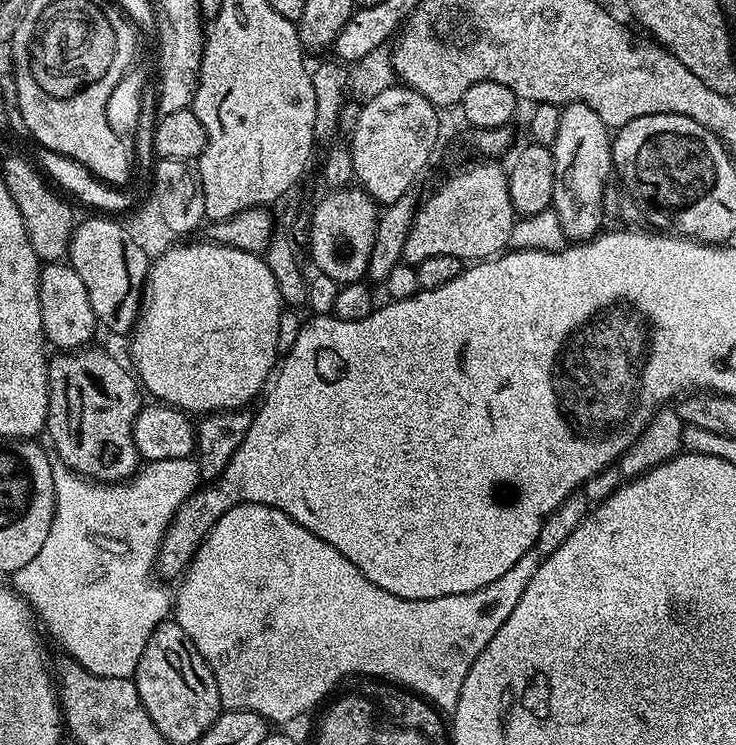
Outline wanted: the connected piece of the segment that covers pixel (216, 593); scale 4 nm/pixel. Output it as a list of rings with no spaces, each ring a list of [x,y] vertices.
[[[239,504],[226,514],[222,514],[220,521],[208,531],[208,537],[200,543],[196,555],[183,573],[179,581],[180,589],[174,592],[174,623],[182,626],[182,630],[186,630],[198,654],[202,654],[202,658],[210,666],[214,674],[214,682],[218,682],[221,705],[225,709],[253,711],[264,716],[269,722],[277,720],[278,723],[284,724],[287,720],[310,711],[343,676],[348,676],[351,672],[361,672],[364,676],[385,676],[388,682],[404,684],[400,686],[424,697],[429,705],[437,704],[441,708],[437,708],[441,713],[451,714],[456,711],[458,694],[462,694],[462,682],[466,682],[466,674],[470,674],[470,666],[474,666],[474,658],[478,658],[478,654],[486,650],[486,642],[490,642],[490,638],[498,634],[498,626],[502,626],[502,622],[510,618],[510,610],[518,606],[518,598],[522,598],[522,590],[526,590],[530,578],[534,578],[534,570],[538,570],[541,559],[540,553],[535,550],[522,554],[522,558],[518,558],[518,562],[514,562],[514,566],[510,566],[510,570],[506,570],[502,578],[490,582],[490,586],[482,586],[482,590],[454,594],[446,598],[407,600],[390,594],[390,590],[382,590],[382,586],[374,586],[374,582],[370,582],[370,578],[366,578],[366,574],[362,574],[362,570],[358,570],[354,562],[338,554],[334,546],[322,542],[322,538],[310,534],[310,530],[298,526],[298,522],[282,514],[282,510],[265,504]]]

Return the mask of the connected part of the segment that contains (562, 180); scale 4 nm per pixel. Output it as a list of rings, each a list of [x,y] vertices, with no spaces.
[[[568,102],[561,107],[558,138],[554,138],[550,146],[554,158],[551,209],[558,214],[558,222],[562,222],[562,230],[569,241],[590,240],[600,235],[605,227],[602,194],[610,187],[608,179],[614,176],[612,138],[613,133],[590,106]]]

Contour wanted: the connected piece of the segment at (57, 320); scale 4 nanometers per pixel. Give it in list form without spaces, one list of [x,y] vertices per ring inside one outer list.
[[[48,262],[41,267],[38,302],[42,306],[44,339],[51,347],[53,344],[56,350],[79,350],[93,343],[98,321],[90,306],[90,294],[86,294],[86,286],[71,264]]]

